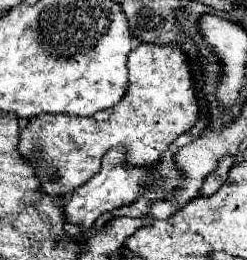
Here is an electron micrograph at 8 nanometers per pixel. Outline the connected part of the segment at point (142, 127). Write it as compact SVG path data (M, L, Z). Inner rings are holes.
M139 44L131 50L127 68L131 84L117 106L83 118L43 114L43 118L31 118L31 122L23 126L19 152L35 162L37 176L49 196L67 196L87 182L87 178L99 170L103 154L115 144L129 146L129 162L133 166L153 166L171 142L195 126L199 104L187 56L179 46ZM51 174L59 174L59 178Z

